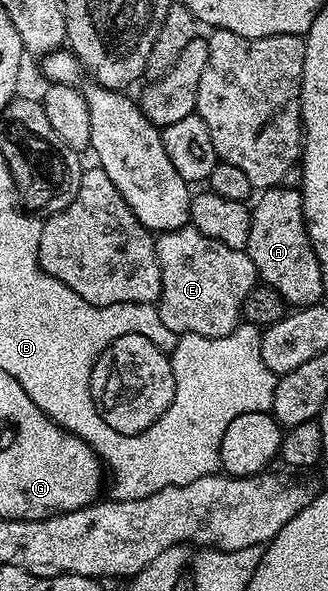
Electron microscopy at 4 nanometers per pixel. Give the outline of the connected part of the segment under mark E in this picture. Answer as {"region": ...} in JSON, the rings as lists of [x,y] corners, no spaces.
{"region":[[[179,225],[175,231],[161,232],[155,238],[154,248],[160,265],[160,281],[162,292],[156,304],[160,313],[160,321],[168,325],[174,334],[181,337],[186,334],[202,334],[208,338],[222,338],[233,333],[240,324],[242,306],[259,282],[258,270],[245,251],[228,249],[228,245],[220,245],[220,241],[212,241],[212,237],[204,237],[193,225]]]}

